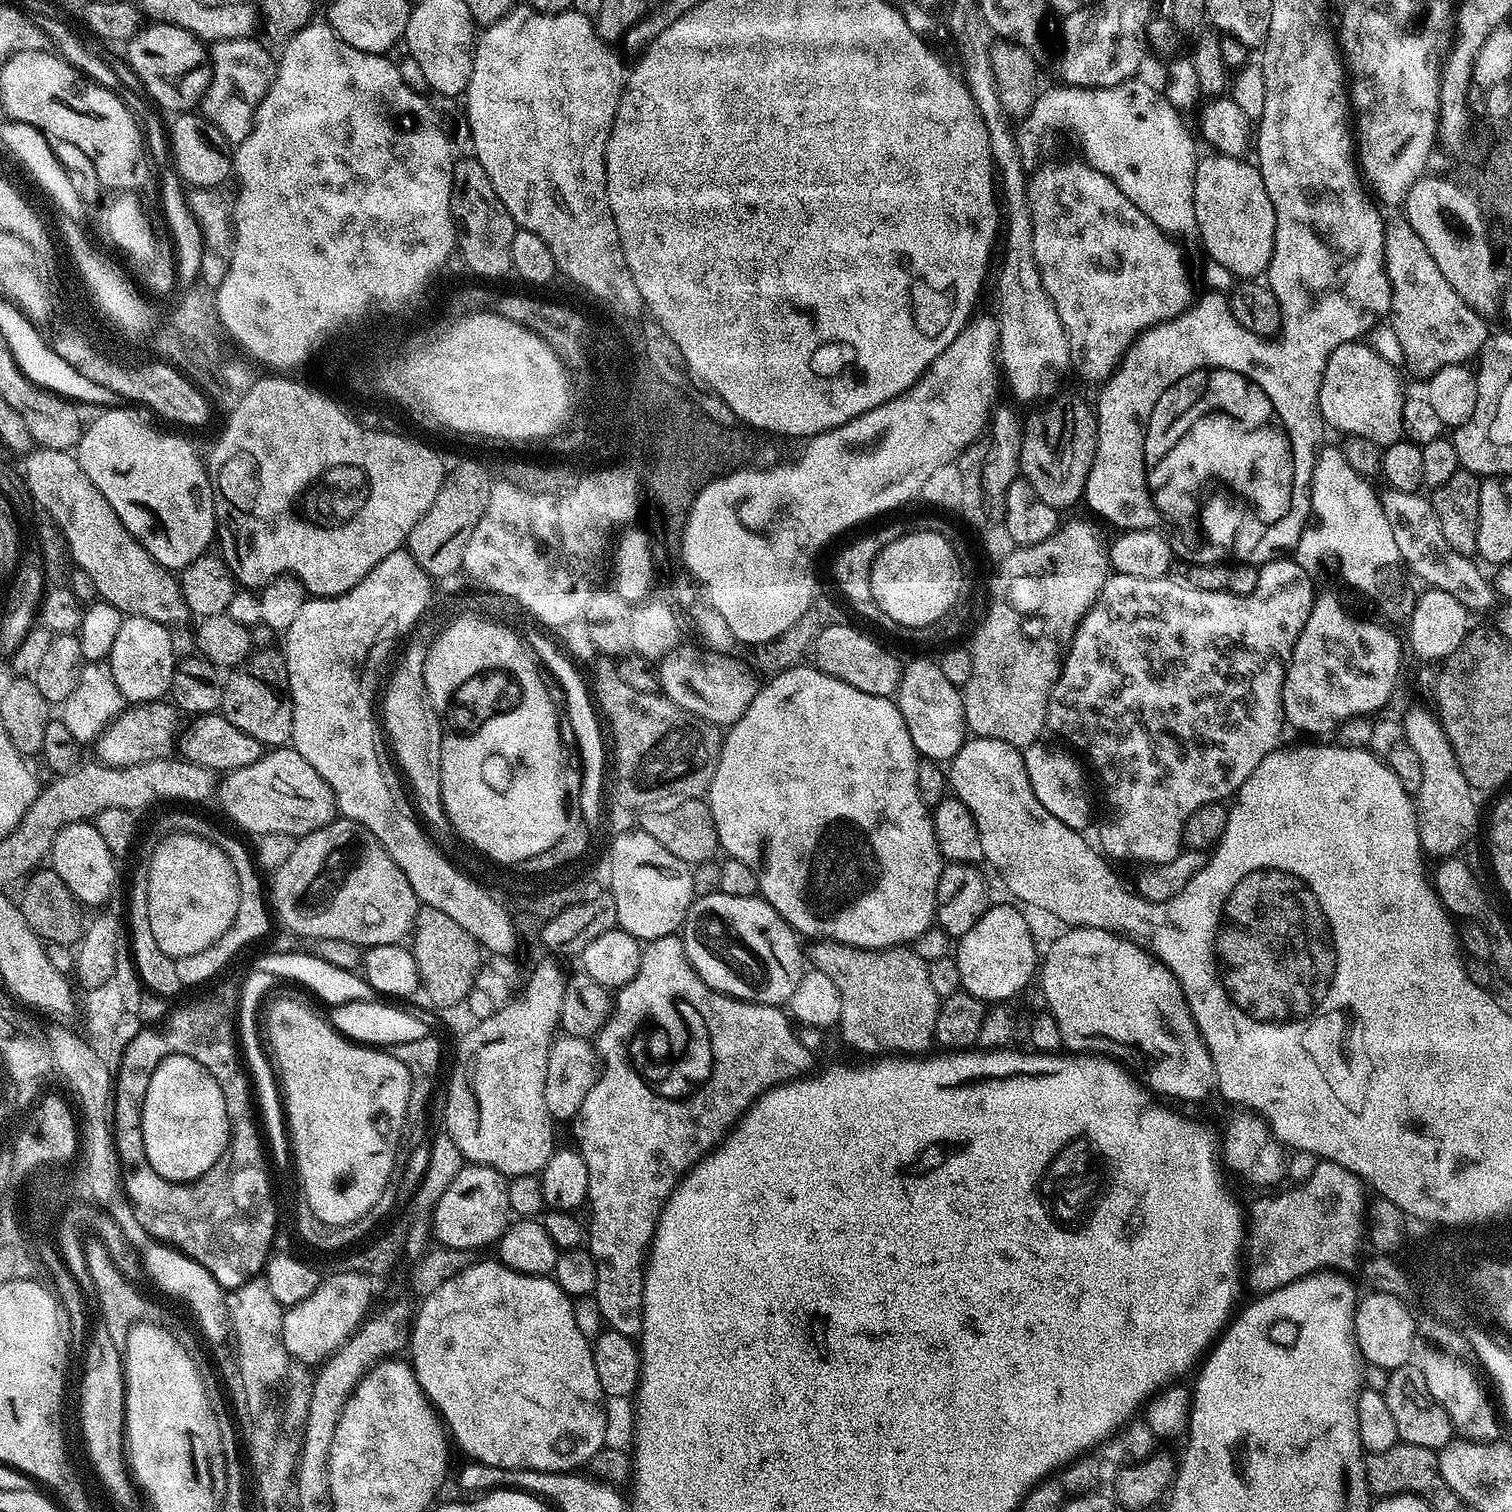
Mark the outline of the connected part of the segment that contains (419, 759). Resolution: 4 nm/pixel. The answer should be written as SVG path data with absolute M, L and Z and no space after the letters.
M418 628L418 632L414 636L416 638L412 640L408 656L406 656L404 664L400 666L394 682L386 682L384 722L390 736L390 746L398 746L400 758L404 760L404 766L408 768L406 776L412 776L408 784L416 784L416 787L410 790L412 802L422 806L422 812L426 812L430 816L430 818L423 819L429 839L445 856L452 858L455 857L456 850L460 848L460 839L452 838L452 833L448 832L448 826L446 826L446 820L442 818L440 802L438 802L439 774L436 772L436 768L438 768L438 734L436 734L436 729L441 726L441 723L438 718L428 712L424 694L422 694L424 690L422 690L420 668L422 668L426 644L428 644L428 630Z

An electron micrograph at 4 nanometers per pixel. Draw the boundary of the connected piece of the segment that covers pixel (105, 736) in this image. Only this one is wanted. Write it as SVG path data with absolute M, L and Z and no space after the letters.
M153 702L151 704L134 704L125 707L120 715L108 723L99 737L94 741L95 759L109 768L125 768L151 760L163 760L173 755L172 747L177 747L176 716L178 712L171 703Z

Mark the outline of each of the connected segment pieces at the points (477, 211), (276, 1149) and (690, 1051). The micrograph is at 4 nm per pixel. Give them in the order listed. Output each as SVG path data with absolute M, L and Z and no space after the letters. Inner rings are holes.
M475 158L456 160L450 206L454 210L454 218L464 223L464 253L479 277L509 275L512 272L510 246L518 229L514 218L510 218L510 210L502 206L502 198L498 198L486 170Z
M253 969L249 971L245 982L241 983L239 989L239 1007L237 1009L237 1021L236 1028L238 1031L238 1042L240 1050L251 1079L251 1083L254 1089L254 1096L256 1104L260 1113L262 1126L266 1128L270 1144L268 1143L271 1155L272 1152L275 1158L282 1162L288 1155L290 1150L290 1142L288 1139L288 1131L286 1125L286 1116L284 1113L282 1094L278 1083L275 1067L271 1062L271 1059L260 1054L258 1050L256 1033L256 1016L258 1015L261 1007L262 998L268 993L269 990L275 987L276 979L272 974L268 972L260 972Z
M676 934L663 936L657 940L649 940L641 947L638 974L634 974L632 981L624 988L619 989L614 1007L620 1011L618 1016L622 1018L620 1020L622 1022L620 1024L622 1034L630 1032L630 1036L624 1044L626 1066L630 1068L630 1072L624 1066L620 1066L618 1070L610 1070L610 1074L607 1071L606 1074L600 1074L598 1082L594 1082L594 1090L590 1090L590 1094L586 1094L586 1102L582 1102L582 1110L578 1110L575 1120L571 1121L570 1128L572 1128L573 1138L576 1139L577 1145L575 1144L575 1147L578 1149L581 1158L586 1162L586 1170L588 1171L588 1199L586 1204L589 1209L592 1207L592 1221L589 1219L586 1224L586 1247L592 1253L596 1263L596 1290L594 1295L598 1302L598 1310L602 1310L602 1318L611 1331L636 1338L640 1334L642 1314L644 1313L644 1267L646 1257L652 1247L652 1236L656 1232L656 1223L660 1220L660 1212L664 1208L664 1201L676 1189L677 1184L683 1180L684 1175L698 1161L704 1159L732 1131L740 1117L744 1115L747 1109L752 1107L752 1103L759 1096L764 1095L771 1088L777 1088L780 1084L788 1083L789 1080L803 1077L811 1069L808 1067L812 1064L814 1052L807 1049L806 1046L802 1046L797 1031L783 1007L775 1004L752 1004L748 1000L735 1000L734 997L714 990L706 982L702 982L702 978L686 958L683 939ZM656 1068L660 1070L660 1102L650 1102L650 1110L648 1108L642 1110L644 1104L646 1104L646 1100L644 1100L646 1090L644 1090L644 1086L640 1086L640 1080L646 1082L646 1088L652 1094L656 1090L656 1082L654 1082L656 1074L658 1074Z

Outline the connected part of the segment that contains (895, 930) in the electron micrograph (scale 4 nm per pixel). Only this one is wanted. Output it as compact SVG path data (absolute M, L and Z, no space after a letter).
M815 666L788 668L777 671L774 676L769 684L765 683L757 690L754 702L746 706L746 714L727 729L720 745L720 761L714 770L712 785L708 787L706 803L718 830L721 849L728 856L738 858L738 862L746 862L746 866L758 874L759 895L774 906L776 913L801 937L813 935L853 944L855 948L911 945L922 930L933 927L938 878L946 861L938 850L929 805L924 804L922 794L918 794L918 753L899 708L889 697L854 690L854 686L821 672Z

